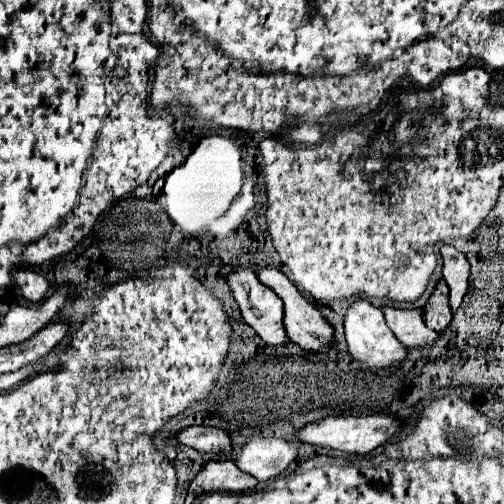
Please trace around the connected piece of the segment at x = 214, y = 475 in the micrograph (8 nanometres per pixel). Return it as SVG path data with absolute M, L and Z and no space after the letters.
M233 460L223 462L207 462L203 470L197 474L197 478L191 482L191 488L195 494L203 492L241 492L251 490L257 486L257 478L253 478L247 472L239 472Z

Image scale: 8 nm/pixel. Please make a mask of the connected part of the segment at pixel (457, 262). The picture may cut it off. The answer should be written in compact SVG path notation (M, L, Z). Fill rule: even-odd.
M447 244L441 246L441 256L443 256L443 278L451 288L449 294L451 308L457 310L469 288L469 262L465 254Z

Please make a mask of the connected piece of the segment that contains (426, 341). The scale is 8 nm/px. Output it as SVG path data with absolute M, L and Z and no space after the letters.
M383 308L387 326L407 348L433 346L439 340L439 332L433 332L423 322L423 310L399 310Z

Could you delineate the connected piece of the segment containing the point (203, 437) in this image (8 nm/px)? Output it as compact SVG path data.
M191 426L179 432L177 442L191 446L199 452L215 452L215 454L231 454L231 436L223 428L209 426Z

